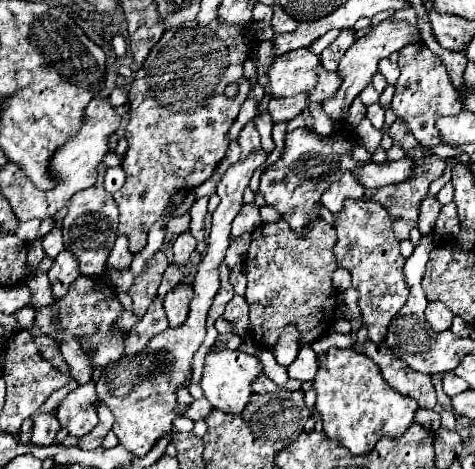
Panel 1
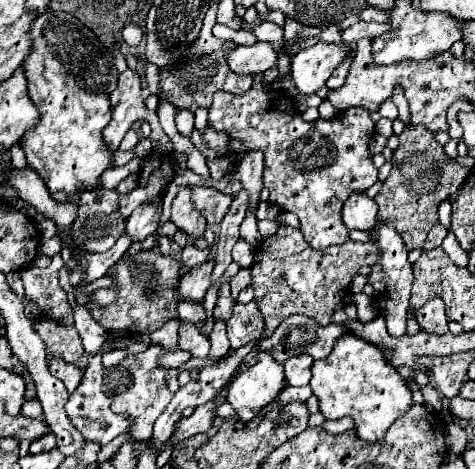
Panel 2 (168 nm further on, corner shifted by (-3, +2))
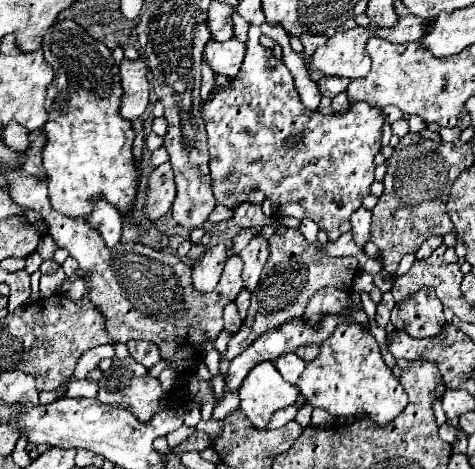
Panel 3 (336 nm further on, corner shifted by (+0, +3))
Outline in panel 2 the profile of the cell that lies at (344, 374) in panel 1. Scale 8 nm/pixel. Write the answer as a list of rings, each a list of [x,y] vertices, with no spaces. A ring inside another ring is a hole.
[[[353,333],[341,335],[329,357],[313,361],[311,389],[319,399],[319,411],[327,419],[341,419],[345,415],[353,417],[359,439],[369,443],[381,441],[393,421],[405,415],[413,405],[411,391],[397,369],[385,363],[383,353],[375,345]]]

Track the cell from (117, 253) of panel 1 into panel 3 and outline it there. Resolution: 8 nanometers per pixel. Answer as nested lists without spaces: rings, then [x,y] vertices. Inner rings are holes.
[[[162,164],[152,170],[148,178],[148,190],[146,190],[146,200],[144,200],[144,214],[146,218],[156,224],[172,206],[172,200],[176,196],[176,186],[174,186],[174,174],[170,164]]]

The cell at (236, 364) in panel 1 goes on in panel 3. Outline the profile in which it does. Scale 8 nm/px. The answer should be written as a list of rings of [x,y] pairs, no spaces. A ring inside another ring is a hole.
[[[268,360],[256,364],[238,388],[240,410],[256,428],[264,428],[272,412],[294,404],[298,394],[298,388],[286,382]]]

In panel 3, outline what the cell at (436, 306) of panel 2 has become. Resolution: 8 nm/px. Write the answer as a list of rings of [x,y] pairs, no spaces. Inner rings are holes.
[[[422,288],[410,296],[410,300],[398,302],[392,310],[392,324],[398,330],[408,332],[412,338],[436,336],[446,320],[434,288]]]

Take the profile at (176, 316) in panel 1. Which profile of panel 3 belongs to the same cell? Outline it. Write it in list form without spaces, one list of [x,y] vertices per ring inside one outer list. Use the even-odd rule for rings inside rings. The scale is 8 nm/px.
[[[220,242],[214,248],[208,248],[204,252],[204,256],[192,266],[194,290],[210,292],[220,280],[226,258],[228,258],[228,254],[226,254],[226,244],[224,242]]]

